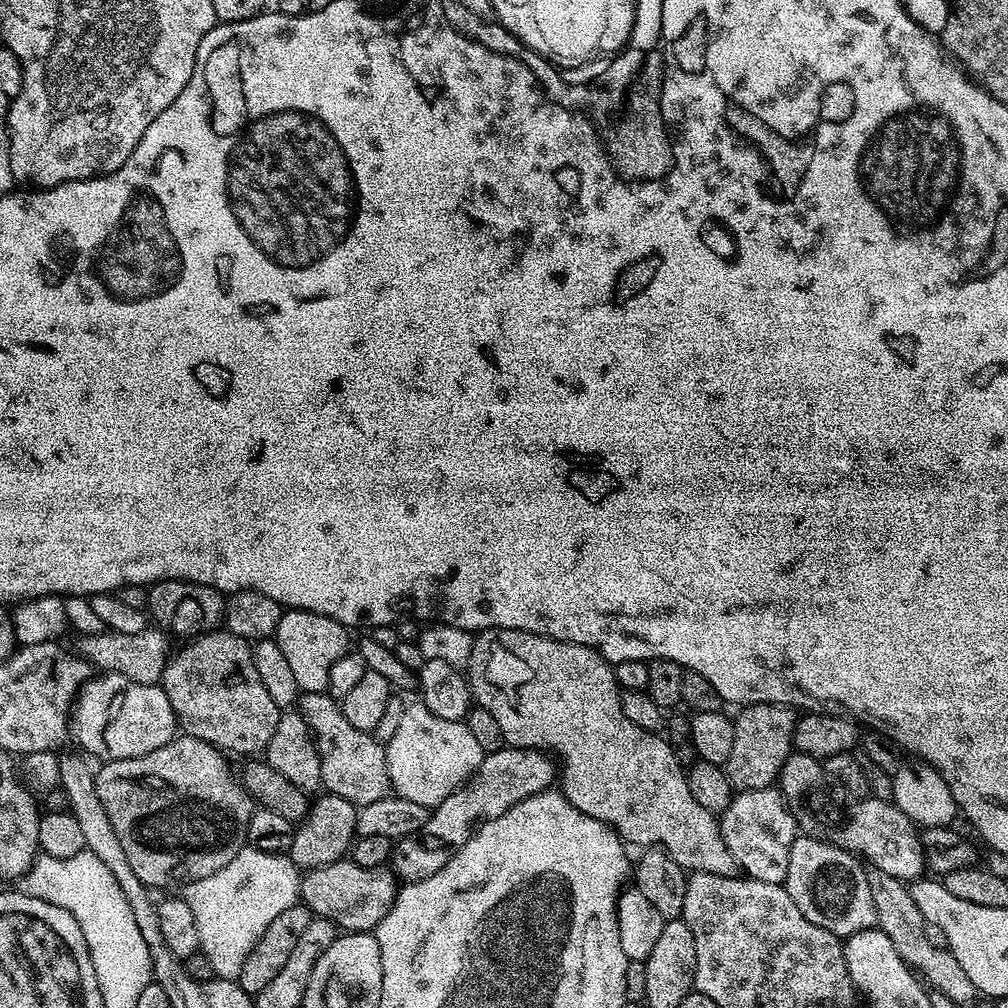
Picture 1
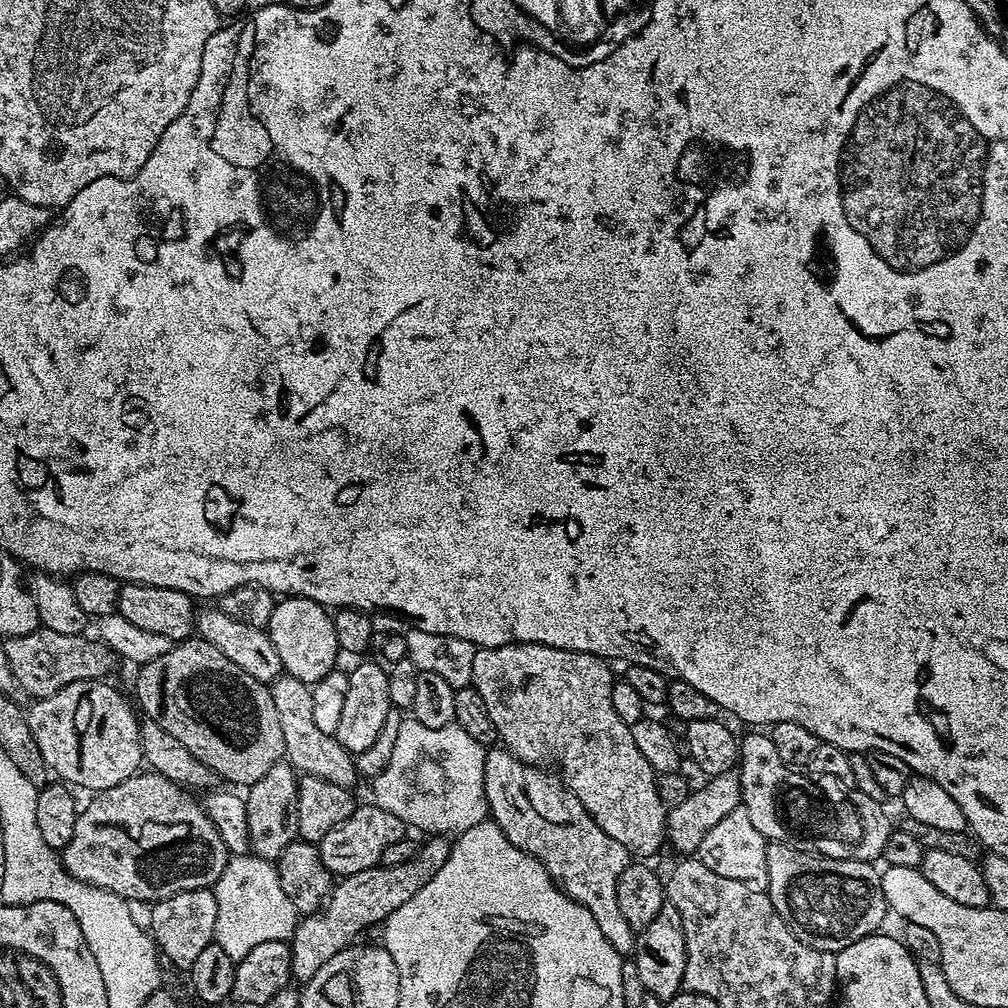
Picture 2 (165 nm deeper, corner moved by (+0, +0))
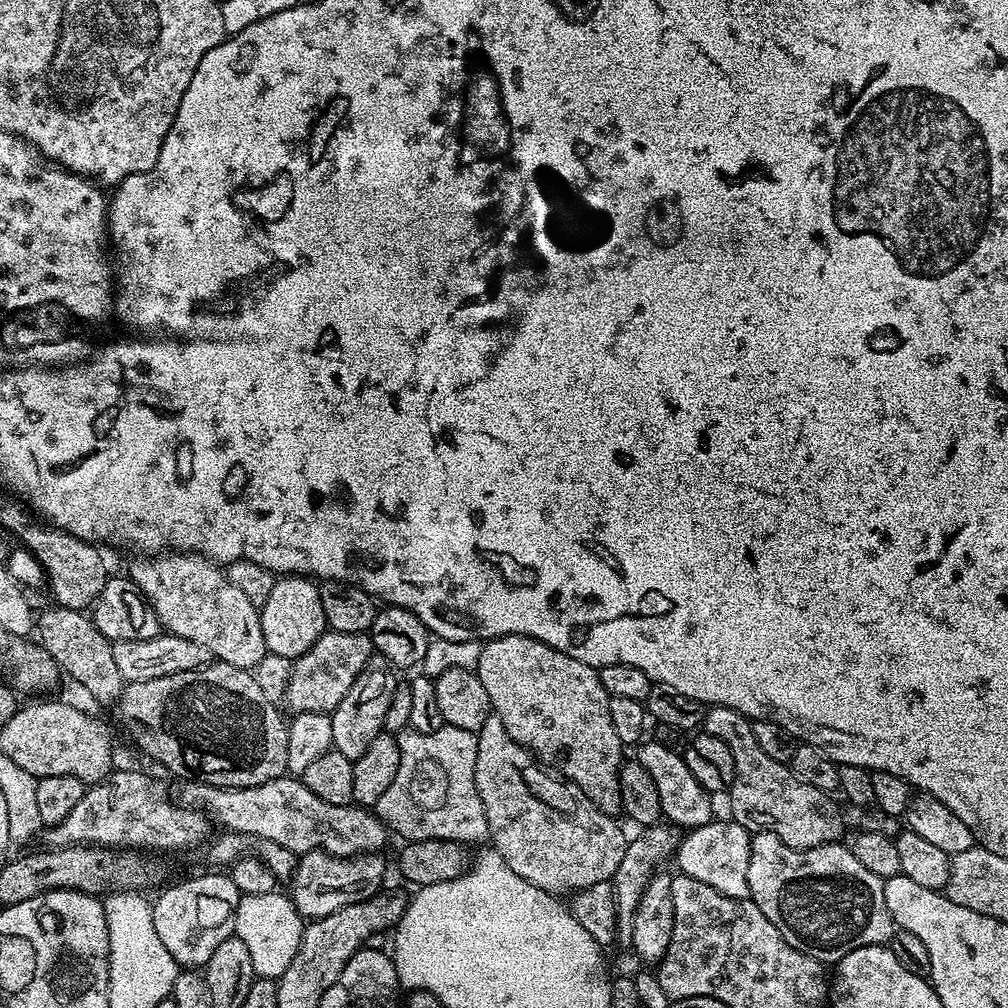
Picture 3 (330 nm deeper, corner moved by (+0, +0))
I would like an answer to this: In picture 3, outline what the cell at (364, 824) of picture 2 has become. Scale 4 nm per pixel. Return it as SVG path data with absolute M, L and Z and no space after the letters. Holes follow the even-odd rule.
M329 852L303 853L296 861L296 872L290 881L290 899L297 914L305 921L321 920L342 906L369 900L381 891L380 879L384 876L384 860L380 854L359 856L331 856Z

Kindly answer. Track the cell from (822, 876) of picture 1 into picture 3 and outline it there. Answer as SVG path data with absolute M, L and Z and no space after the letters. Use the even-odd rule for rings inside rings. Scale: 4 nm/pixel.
M756 832L752 836L752 853L748 867L748 894L758 906L758 910L762 910L762 914L766 914L766 918L770 922L774 922L774 926L782 934L782 938L787 944L794 946L794 950L798 950L828 966L835 965L836 961L841 960L846 954L850 954L850 950L858 950L862 946L870 946L871 944L887 945L891 941L894 931L892 915L886 910L886 902L884 901L884 880L866 870L866 867L862 866L862 863L855 858L851 847L843 848L842 845L843 843L835 842L820 844L817 848L812 849L792 849L790 846L784 845L772 833Z

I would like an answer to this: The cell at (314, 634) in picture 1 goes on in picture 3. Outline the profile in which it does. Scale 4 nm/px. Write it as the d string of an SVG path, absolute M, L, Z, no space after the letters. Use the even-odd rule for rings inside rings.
M285 576L277 579L274 590L270 590L270 598L261 606L262 638L266 638L269 652L282 658L295 661L296 657L306 654L314 642L328 628L326 614L322 614L322 598L315 579L307 576Z

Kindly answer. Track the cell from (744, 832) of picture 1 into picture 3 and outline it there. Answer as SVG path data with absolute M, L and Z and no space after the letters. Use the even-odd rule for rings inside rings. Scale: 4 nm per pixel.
M714 818L709 824L691 829L688 836L679 841L674 853L674 861L683 875L698 878L698 882L706 882L706 886L714 886L722 894L739 900L749 899L748 867L752 853L752 836L742 825L728 820Z

